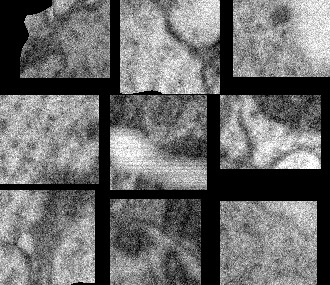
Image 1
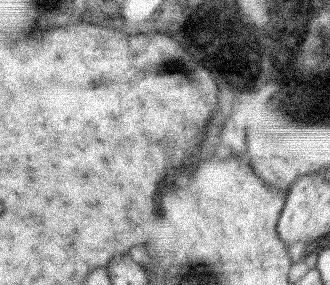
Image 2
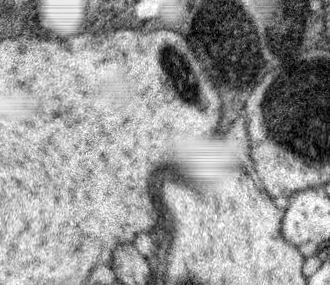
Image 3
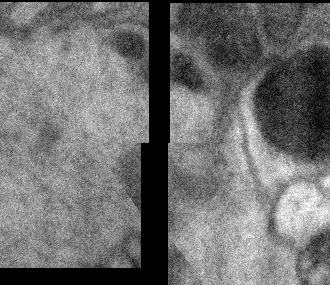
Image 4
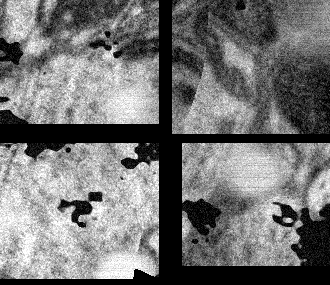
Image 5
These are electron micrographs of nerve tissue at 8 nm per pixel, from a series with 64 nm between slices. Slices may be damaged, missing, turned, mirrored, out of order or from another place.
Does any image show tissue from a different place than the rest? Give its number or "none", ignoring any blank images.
none

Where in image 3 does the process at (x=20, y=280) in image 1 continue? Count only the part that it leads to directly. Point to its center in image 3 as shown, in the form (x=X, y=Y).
(x=134, y=270)

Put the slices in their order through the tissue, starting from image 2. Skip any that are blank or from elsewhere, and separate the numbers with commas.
2, 3, 4, 1, 5

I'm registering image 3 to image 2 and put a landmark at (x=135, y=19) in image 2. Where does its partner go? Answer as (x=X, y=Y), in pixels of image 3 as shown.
(x=148, y=15)

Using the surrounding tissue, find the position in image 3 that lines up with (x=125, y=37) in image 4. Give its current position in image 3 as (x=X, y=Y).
(x=163, y=45)

